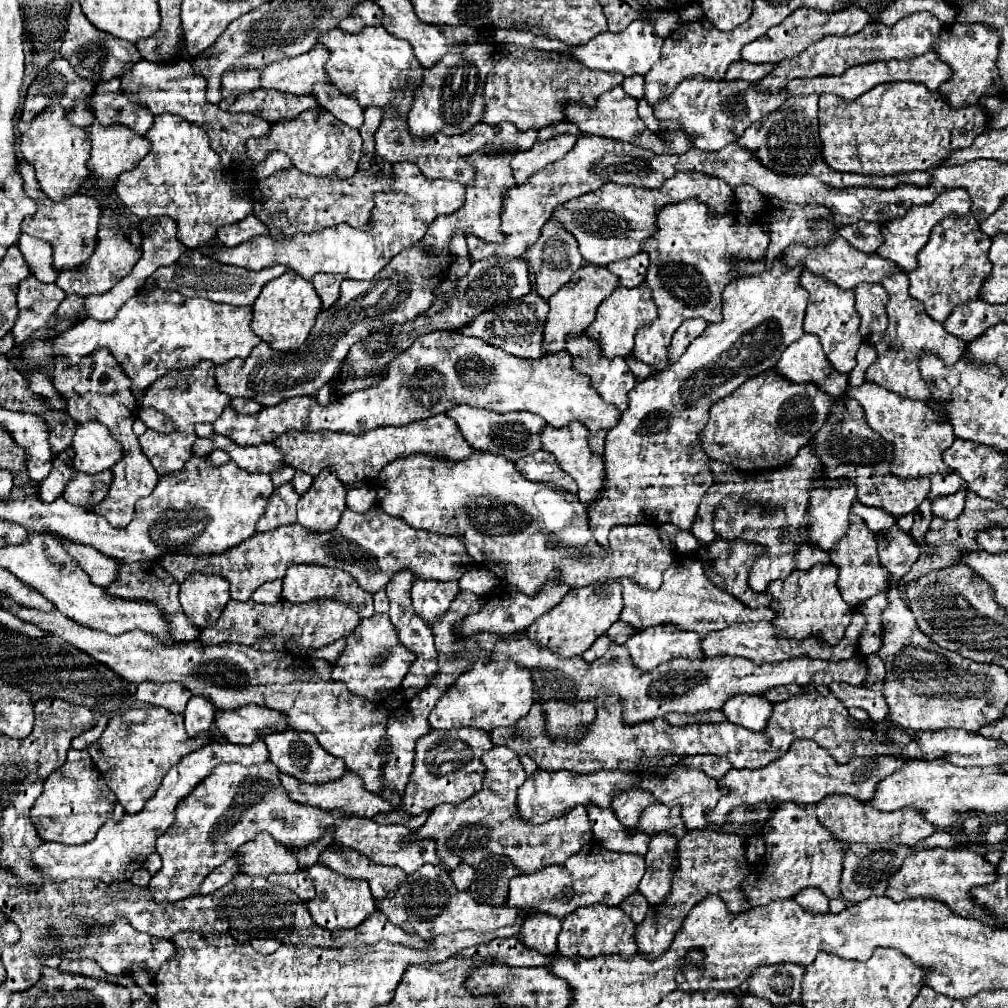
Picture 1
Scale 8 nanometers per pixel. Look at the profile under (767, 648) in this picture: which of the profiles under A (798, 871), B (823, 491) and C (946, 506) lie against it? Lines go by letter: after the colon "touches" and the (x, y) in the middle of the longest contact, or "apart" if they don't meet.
A: apart
B: apart
C: apart

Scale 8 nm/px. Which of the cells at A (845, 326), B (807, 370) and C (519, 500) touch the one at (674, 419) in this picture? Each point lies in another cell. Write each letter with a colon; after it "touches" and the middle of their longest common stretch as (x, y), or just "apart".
A: touches (806, 303)
B: touches (786, 349)
C: touches (610, 530)

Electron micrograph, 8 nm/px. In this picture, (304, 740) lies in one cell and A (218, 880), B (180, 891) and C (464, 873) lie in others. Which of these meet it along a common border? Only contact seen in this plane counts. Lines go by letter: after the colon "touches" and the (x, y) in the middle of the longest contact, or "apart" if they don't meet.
A: apart
B: touches (275, 765)
C: apart

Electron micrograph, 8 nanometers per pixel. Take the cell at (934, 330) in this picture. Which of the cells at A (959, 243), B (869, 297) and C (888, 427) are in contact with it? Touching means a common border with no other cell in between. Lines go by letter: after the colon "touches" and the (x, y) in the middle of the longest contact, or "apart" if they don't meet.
A: touches (920, 302)
B: touches (885, 311)
C: touches (894, 391)

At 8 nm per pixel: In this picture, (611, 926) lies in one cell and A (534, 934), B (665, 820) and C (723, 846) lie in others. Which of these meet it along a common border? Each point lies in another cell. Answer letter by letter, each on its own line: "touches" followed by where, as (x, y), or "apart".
A: touches (558, 935)
B: apart
C: touches (635, 939)

